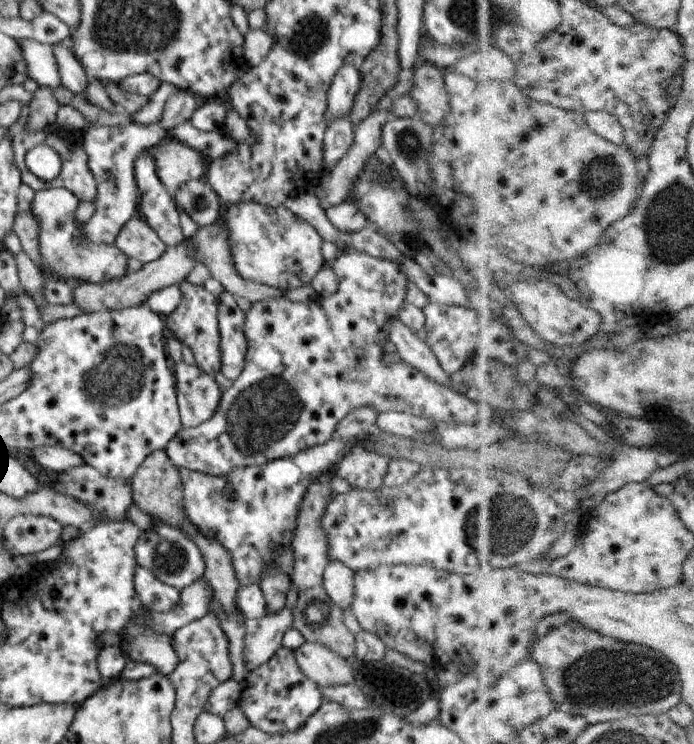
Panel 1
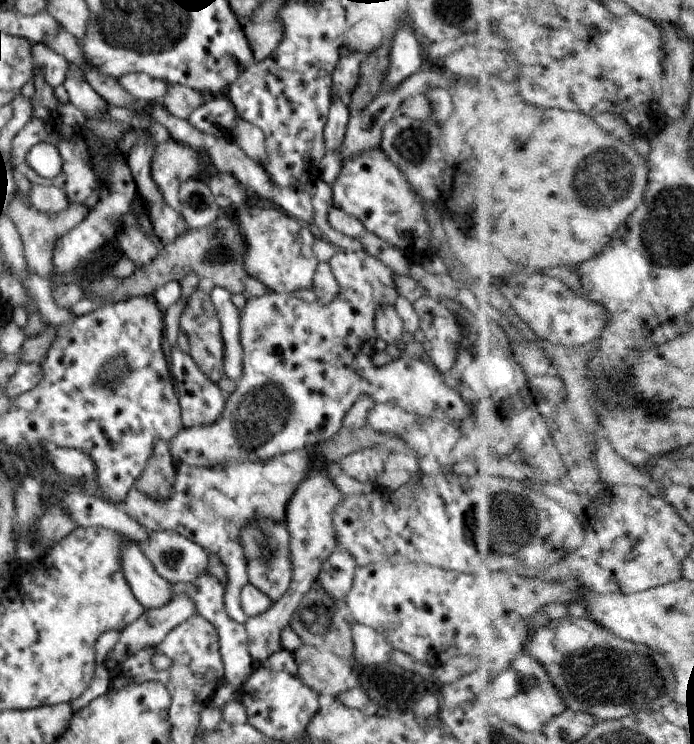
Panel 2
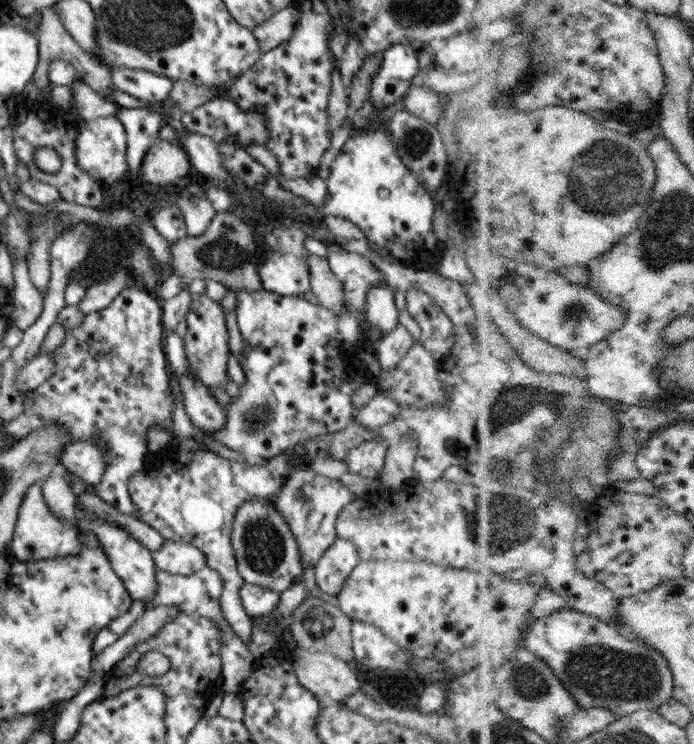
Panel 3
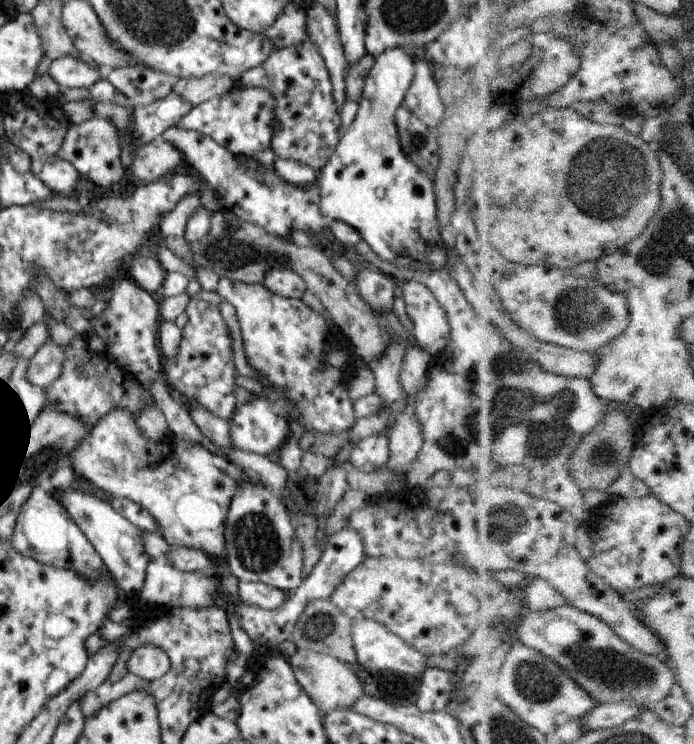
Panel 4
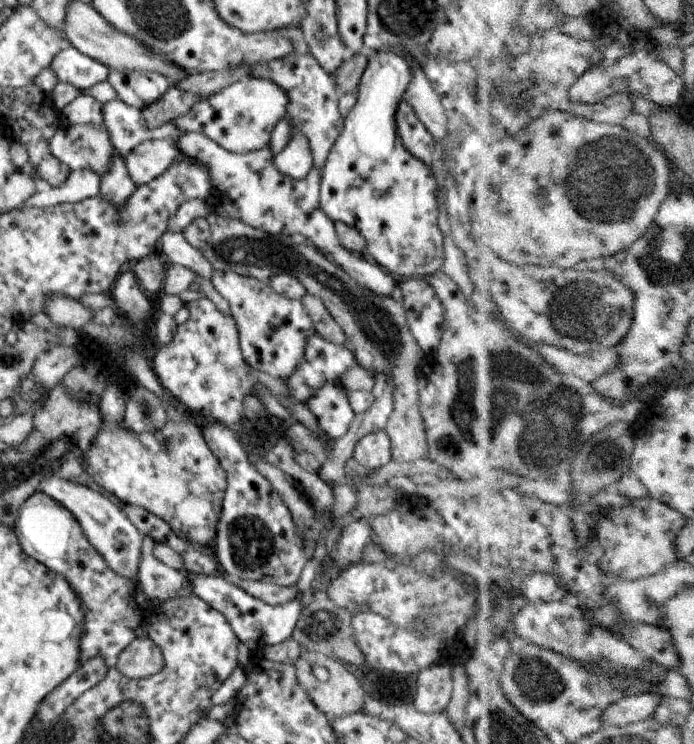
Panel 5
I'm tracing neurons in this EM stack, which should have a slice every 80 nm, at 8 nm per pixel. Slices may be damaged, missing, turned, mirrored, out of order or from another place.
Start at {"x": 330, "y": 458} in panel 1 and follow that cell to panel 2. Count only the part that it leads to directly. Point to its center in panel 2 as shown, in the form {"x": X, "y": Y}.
{"x": 211, "y": 505}

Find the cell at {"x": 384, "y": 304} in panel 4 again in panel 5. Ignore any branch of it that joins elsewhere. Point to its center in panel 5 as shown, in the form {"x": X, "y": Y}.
{"x": 246, "y": 187}

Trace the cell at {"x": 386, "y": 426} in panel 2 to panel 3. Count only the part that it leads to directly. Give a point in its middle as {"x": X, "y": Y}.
{"x": 380, "y": 410}

